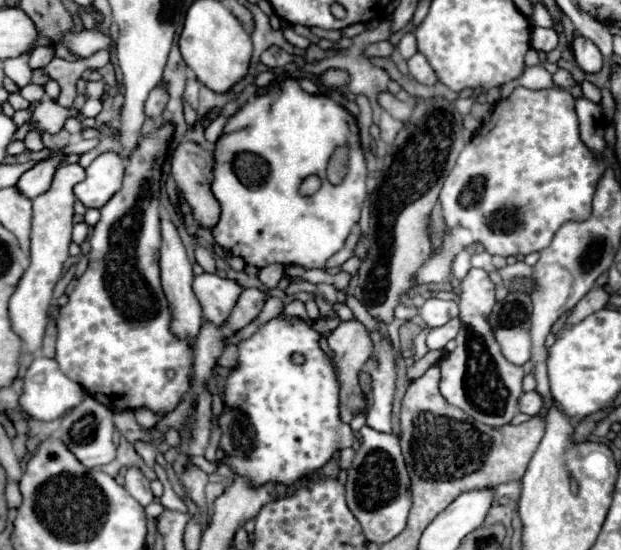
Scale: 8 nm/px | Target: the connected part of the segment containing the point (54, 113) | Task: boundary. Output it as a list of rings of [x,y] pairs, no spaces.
[[[43,100],[31,110],[29,124],[31,124],[31,130],[37,130],[39,134],[43,132],[57,134],[69,116],[77,116],[77,110],[73,108],[67,110],[67,108],[61,108],[53,100]]]

